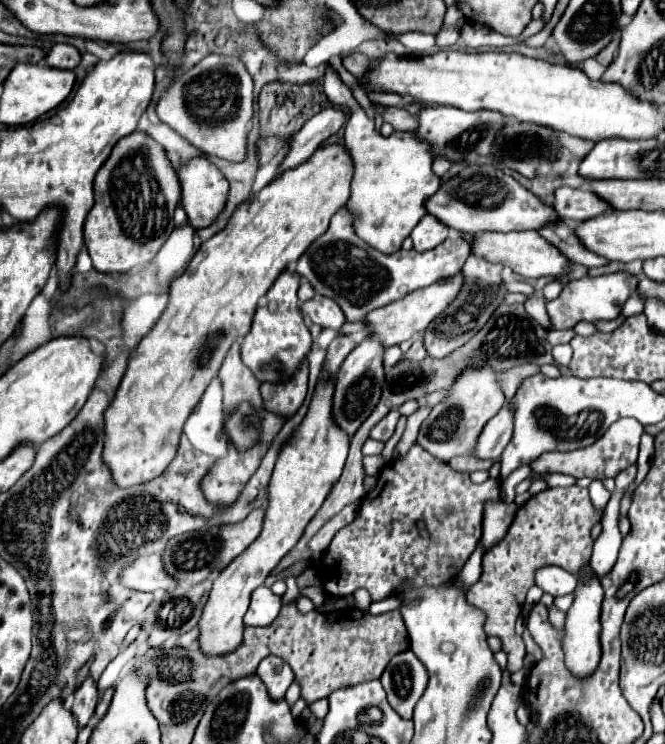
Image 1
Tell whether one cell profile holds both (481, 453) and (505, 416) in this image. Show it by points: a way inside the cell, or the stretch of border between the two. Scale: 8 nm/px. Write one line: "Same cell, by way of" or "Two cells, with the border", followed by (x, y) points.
Same cell, by way of (493, 433)

